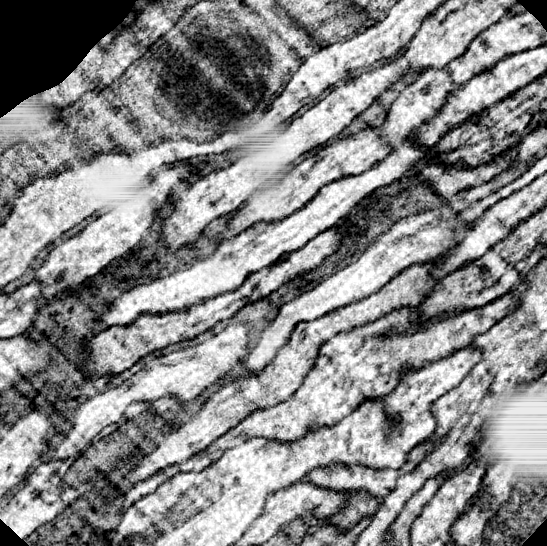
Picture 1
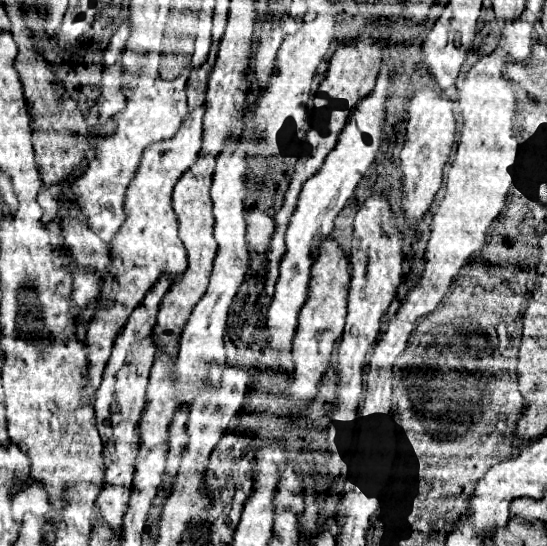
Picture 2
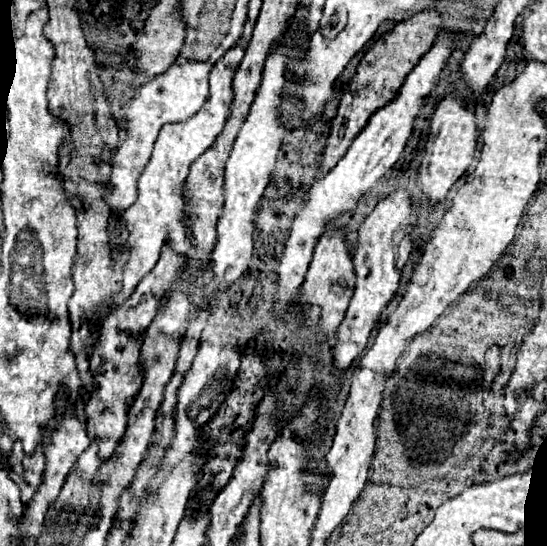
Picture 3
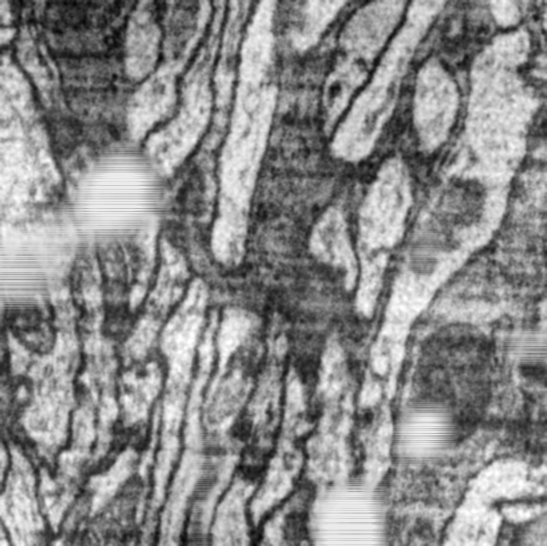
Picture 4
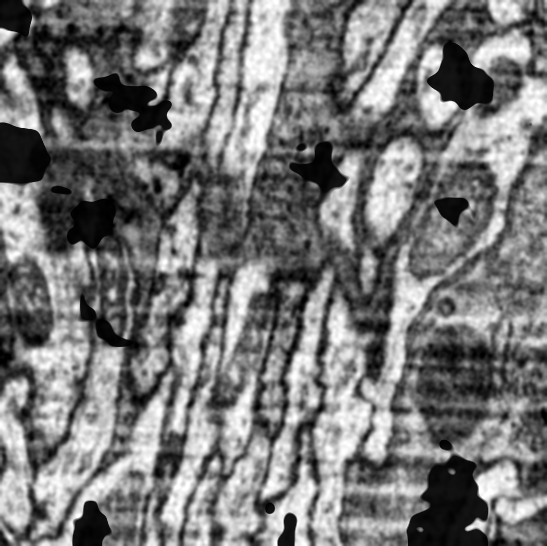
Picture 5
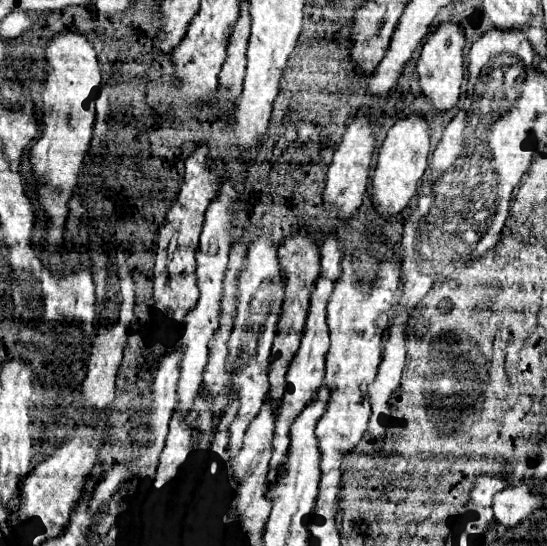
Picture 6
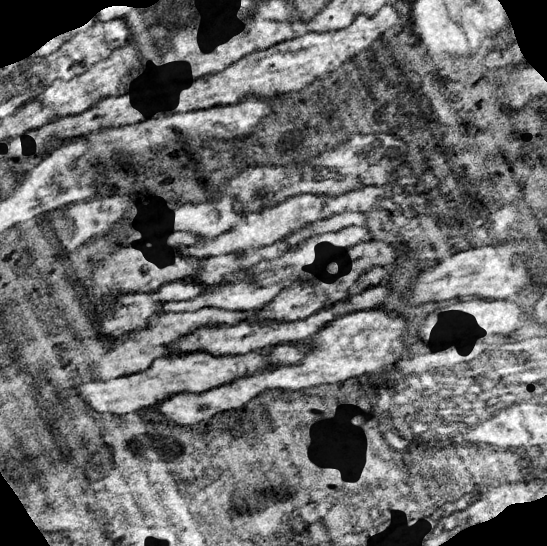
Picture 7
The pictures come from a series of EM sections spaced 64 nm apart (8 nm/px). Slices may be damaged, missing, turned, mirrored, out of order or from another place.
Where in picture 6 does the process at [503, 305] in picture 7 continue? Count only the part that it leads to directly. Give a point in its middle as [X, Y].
[404, 156]

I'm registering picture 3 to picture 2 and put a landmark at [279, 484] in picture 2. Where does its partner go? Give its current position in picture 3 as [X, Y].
[251, 483]

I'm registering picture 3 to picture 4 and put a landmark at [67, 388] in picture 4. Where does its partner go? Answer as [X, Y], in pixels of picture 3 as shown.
[54, 360]

